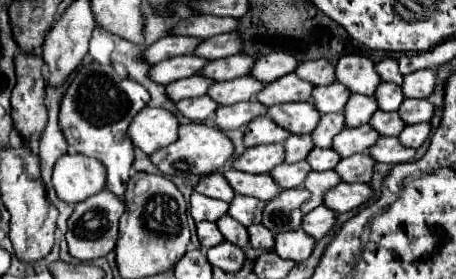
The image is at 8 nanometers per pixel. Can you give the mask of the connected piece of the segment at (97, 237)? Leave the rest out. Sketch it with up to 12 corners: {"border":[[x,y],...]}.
{"border":[[109,190],[79,202],[69,218],[69,254],[107,256],[123,202]]}

